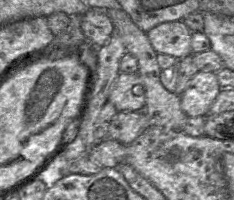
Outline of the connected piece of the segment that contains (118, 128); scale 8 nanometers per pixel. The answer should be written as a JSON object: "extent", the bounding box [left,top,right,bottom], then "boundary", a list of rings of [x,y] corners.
{"extent":[109,111,150,145],"boundary":[[[118,111],[110,123],[109,138],[124,145],[129,145],[148,126],[150,126],[150,123],[143,111]]]}

